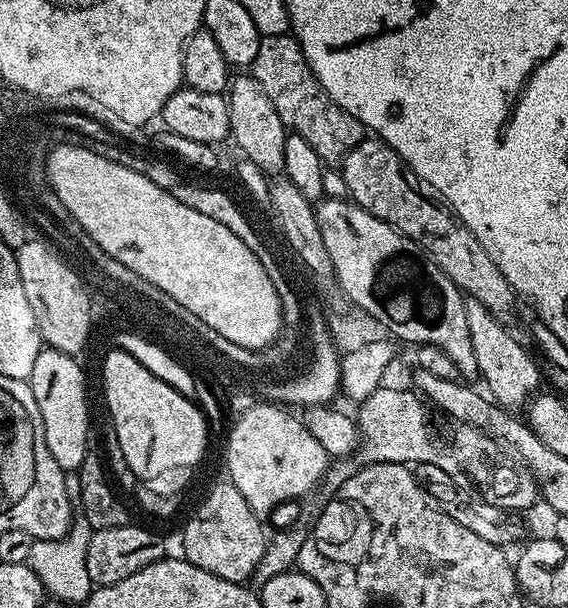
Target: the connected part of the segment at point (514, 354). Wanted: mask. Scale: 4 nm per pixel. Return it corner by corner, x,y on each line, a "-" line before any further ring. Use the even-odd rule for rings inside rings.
469,297
464,299
464,307
466,324
470,327
470,342
474,344
474,358
478,360
478,375
488,385
487,393
492,401
505,408
527,407
533,395
541,389
542,370
536,367
527,348
500,323
503,321
497,315

